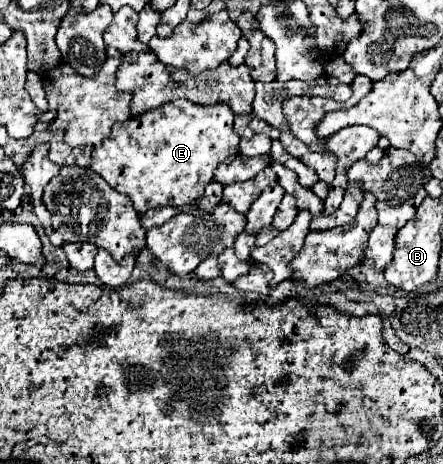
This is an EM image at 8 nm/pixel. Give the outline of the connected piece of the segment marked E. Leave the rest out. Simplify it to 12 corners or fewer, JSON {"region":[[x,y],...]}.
{"region":[[188,99],[114,123],[92,169],[138,213],[204,195],[234,115]]}

